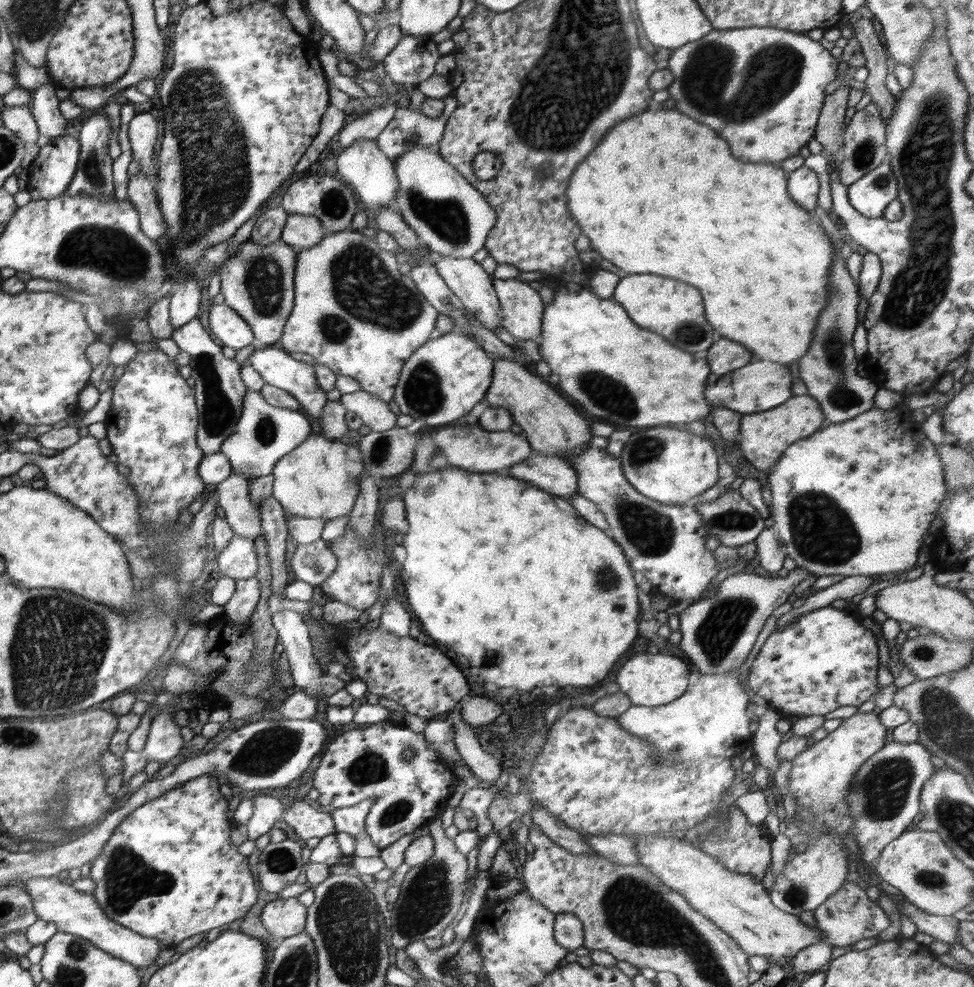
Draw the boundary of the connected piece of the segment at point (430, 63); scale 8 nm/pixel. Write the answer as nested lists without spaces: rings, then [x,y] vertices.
[[[405,34],[385,56],[383,65],[392,81],[418,86],[435,73],[435,65],[440,58],[433,35]]]

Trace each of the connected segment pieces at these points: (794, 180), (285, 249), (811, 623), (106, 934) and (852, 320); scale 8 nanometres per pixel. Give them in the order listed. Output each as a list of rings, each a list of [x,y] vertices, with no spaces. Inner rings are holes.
[[[803,165],[794,170],[794,172],[789,173],[786,186],[790,197],[811,213],[817,207],[818,190],[820,189],[818,177],[814,170]]]
[[[281,239],[270,245],[246,240],[236,255],[227,257],[217,266],[221,291],[226,306],[235,310],[250,325],[255,342],[261,346],[275,343],[284,332],[284,325],[293,309],[295,297],[294,272],[298,250]]]
[[[824,607],[808,614],[802,614],[786,624],[786,628],[778,630],[771,634],[767,640],[764,642],[764,645],[761,647],[756,659],[754,660],[748,674],[748,684],[751,690],[751,694],[758,694],[766,699],[769,704],[769,708],[775,709],[777,712],[780,712],[784,718],[791,718],[793,716],[808,717],[811,715],[827,715],[828,713],[842,707],[842,706],[856,706],[857,708],[866,700],[873,698],[873,695],[876,694],[878,690],[877,674],[878,674],[878,640],[876,635],[871,629],[864,627],[861,623],[861,619],[852,616],[842,609],[836,609],[834,607]]]
[[[57,876],[48,878],[24,878],[22,888],[28,891],[32,897],[32,906],[38,919],[45,922],[52,922],[60,932],[83,937],[90,940],[92,944],[103,949],[120,960],[136,964],[137,967],[148,969],[148,966],[156,964],[156,958],[160,956],[161,944],[154,938],[142,936],[135,930],[125,928],[111,920],[101,909],[99,901],[93,894],[78,892],[71,886],[70,881],[60,881]]]
[[[836,249],[836,256],[832,262],[832,292],[830,304],[824,308],[820,322],[816,326],[814,342],[808,354],[798,362],[800,364],[800,378],[808,389],[808,395],[814,397],[824,414],[824,419],[831,424],[846,422],[874,407],[874,396],[879,385],[872,379],[862,378],[856,372],[858,360],[853,346],[854,330],[857,326],[858,284],[850,275],[846,267],[846,251]]]

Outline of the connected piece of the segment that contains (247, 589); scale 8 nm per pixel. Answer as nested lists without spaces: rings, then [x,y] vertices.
[[[248,578],[236,581],[234,595],[226,606],[224,606],[224,613],[226,617],[232,621],[248,620],[260,598],[260,584],[255,578]]]

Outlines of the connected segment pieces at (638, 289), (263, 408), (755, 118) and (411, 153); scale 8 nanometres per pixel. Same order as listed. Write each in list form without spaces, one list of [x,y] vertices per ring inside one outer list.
[[[629,274],[622,277],[616,285],[613,300],[624,308],[638,326],[662,335],[674,346],[678,346],[686,352],[708,350],[710,344],[714,344],[714,340],[712,340],[714,332],[712,332],[710,324],[706,322],[700,292],[680,280],[672,282],[672,278],[667,276],[630,276]]]
[[[247,390],[242,398],[242,416],[236,424],[234,434],[230,434],[219,452],[230,462],[233,474],[262,477],[272,474],[275,465],[292,450],[300,447],[315,428],[304,414],[289,408],[276,408],[268,404],[260,392]]]
[[[771,27],[712,30],[712,32],[708,32],[700,40],[694,40],[694,42],[688,42],[688,44],[684,44],[680,48],[673,49],[671,54],[672,58],[668,60],[667,68],[674,75],[674,81],[667,87],[667,90],[668,94],[670,94],[669,98],[672,98],[676,102],[676,110],[680,110],[682,114],[698,120],[700,124],[710,126],[712,130],[716,130],[716,134],[730,144],[732,154],[738,160],[744,160],[744,162],[769,162],[778,164],[788,157],[800,154],[800,148],[804,145],[806,146],[815,137],[820,111],[824,107],[824,101],[826,101],[826,97],[823,94],[824,89],[828,84],[836,80],[839,68],[839,59],[833,57],[830,51],[820,45],[820,42],[811,39],[807,34]]]
[[[414,146],[406,154],[393,160],[398,179],[398,194],[395,199],[405,224],[417,234],[430,251],[450,258],[472,258],[480,248],[484,248],[488,233],[497,222],[496,211],[488,204],[483,194],[480,194],[452,164],[442,158],[436,148]]]

